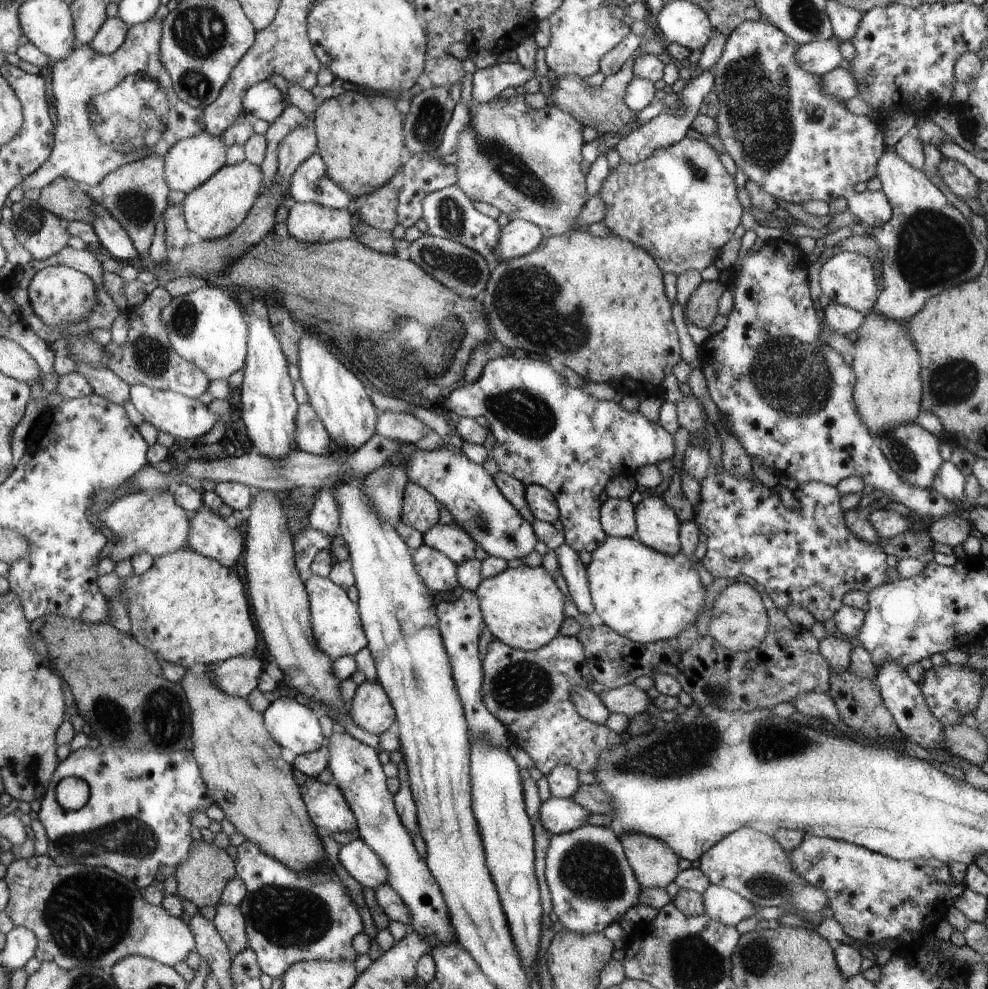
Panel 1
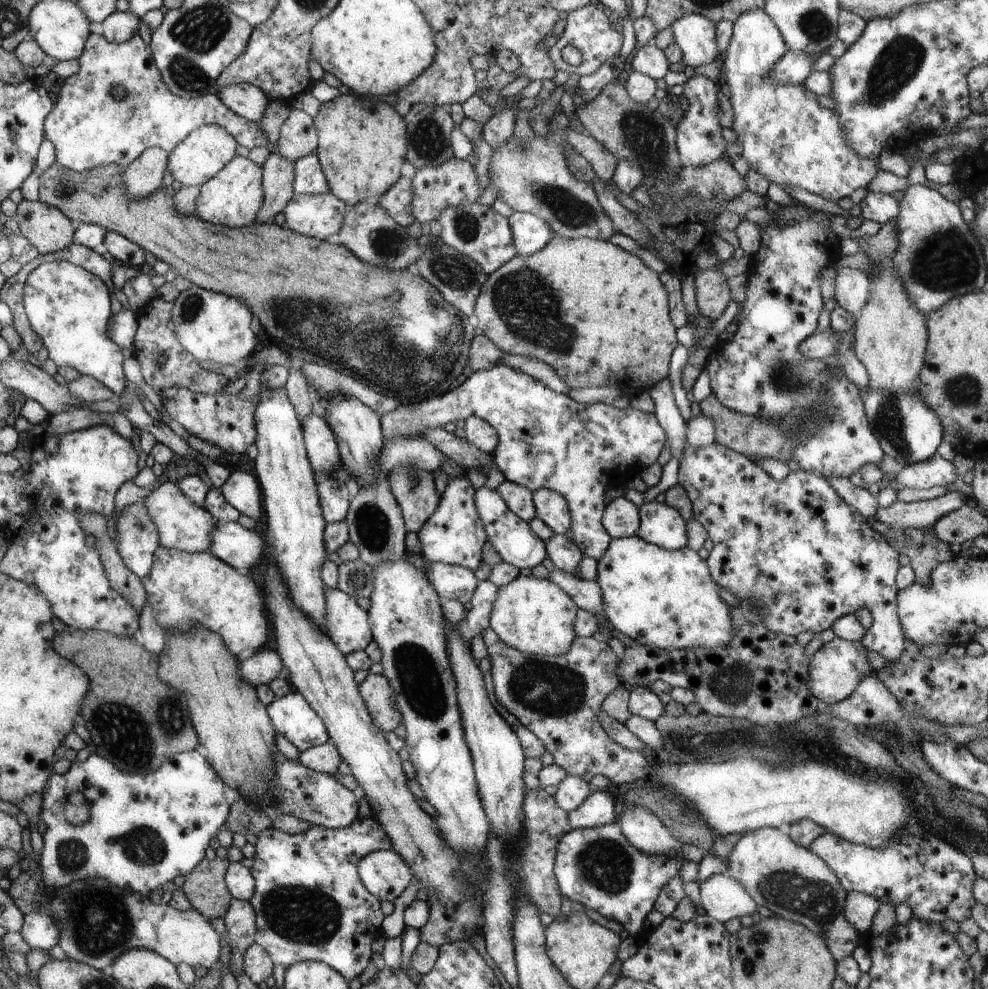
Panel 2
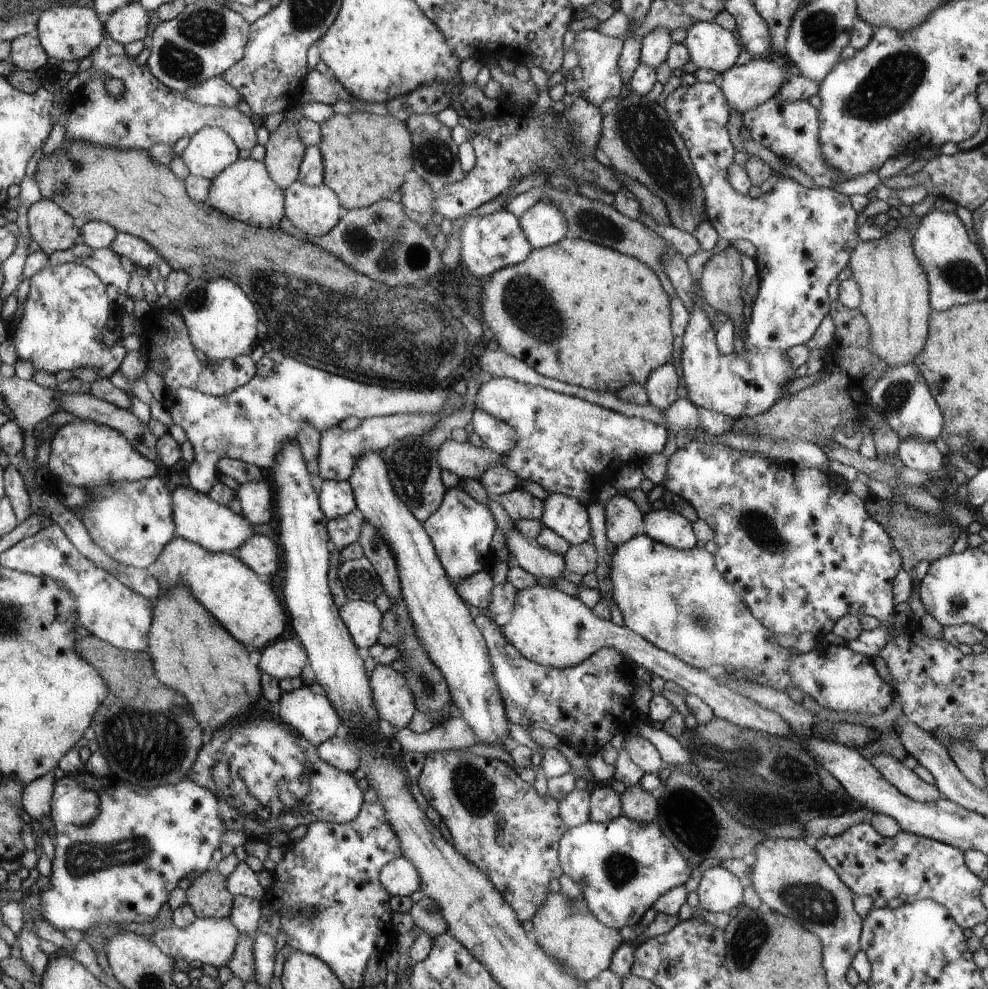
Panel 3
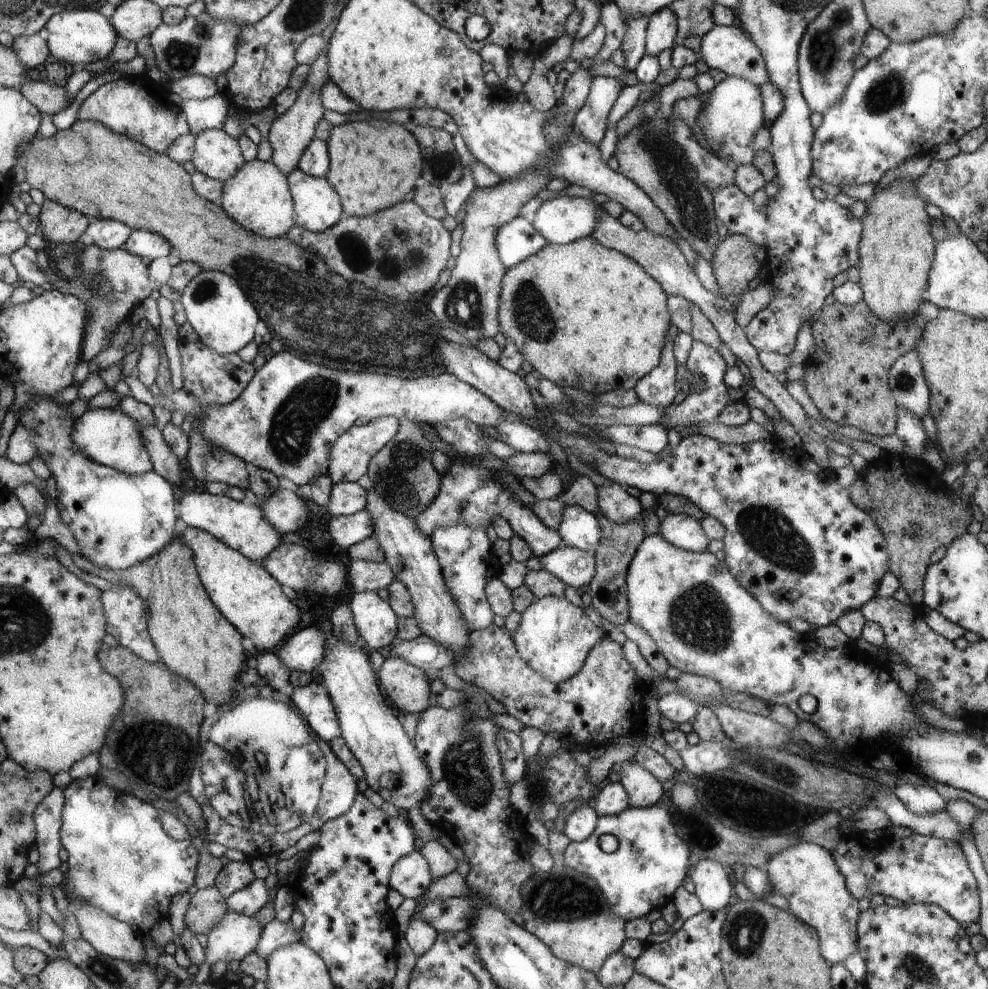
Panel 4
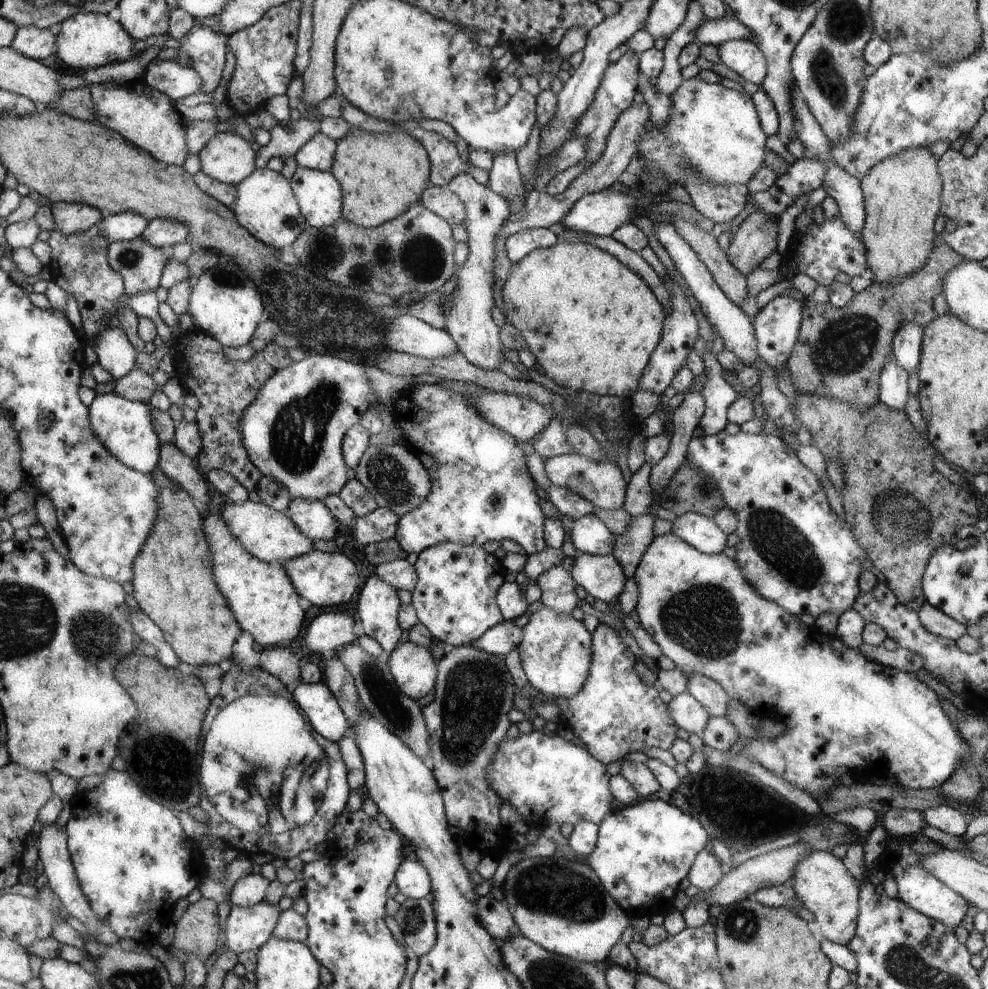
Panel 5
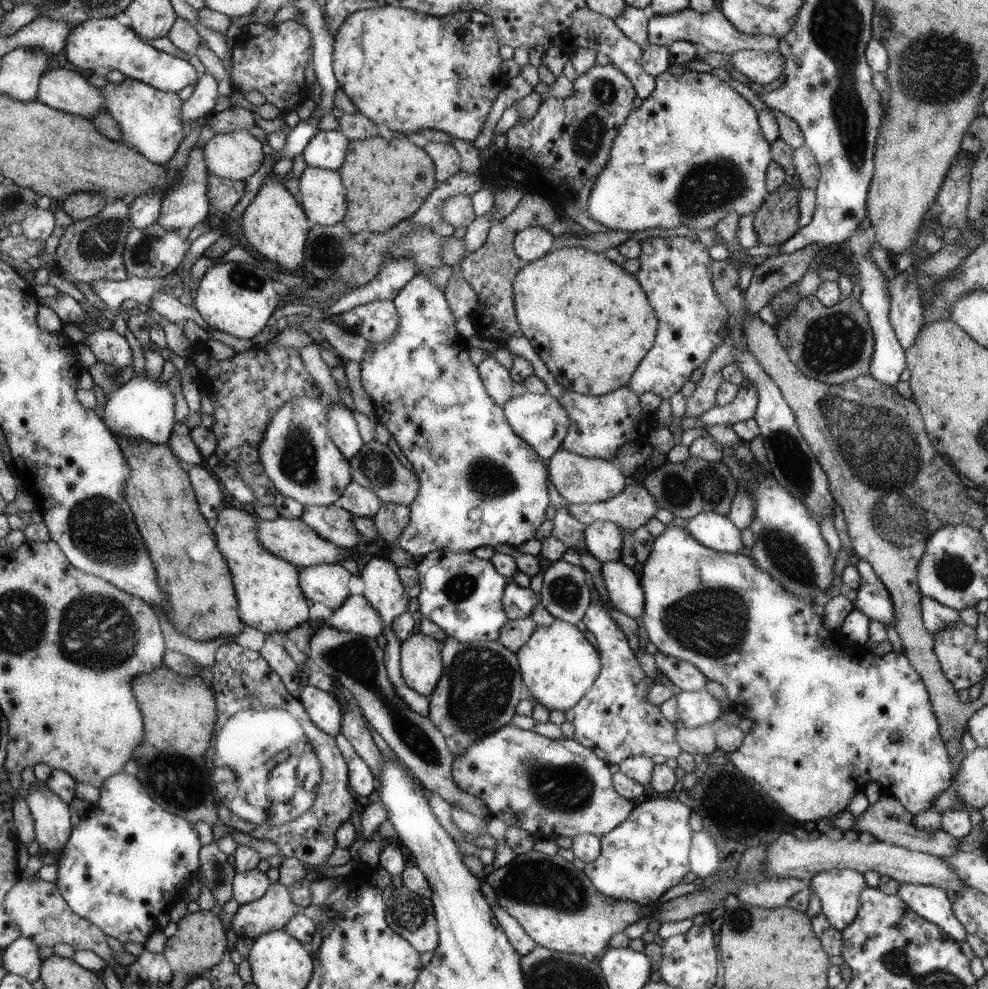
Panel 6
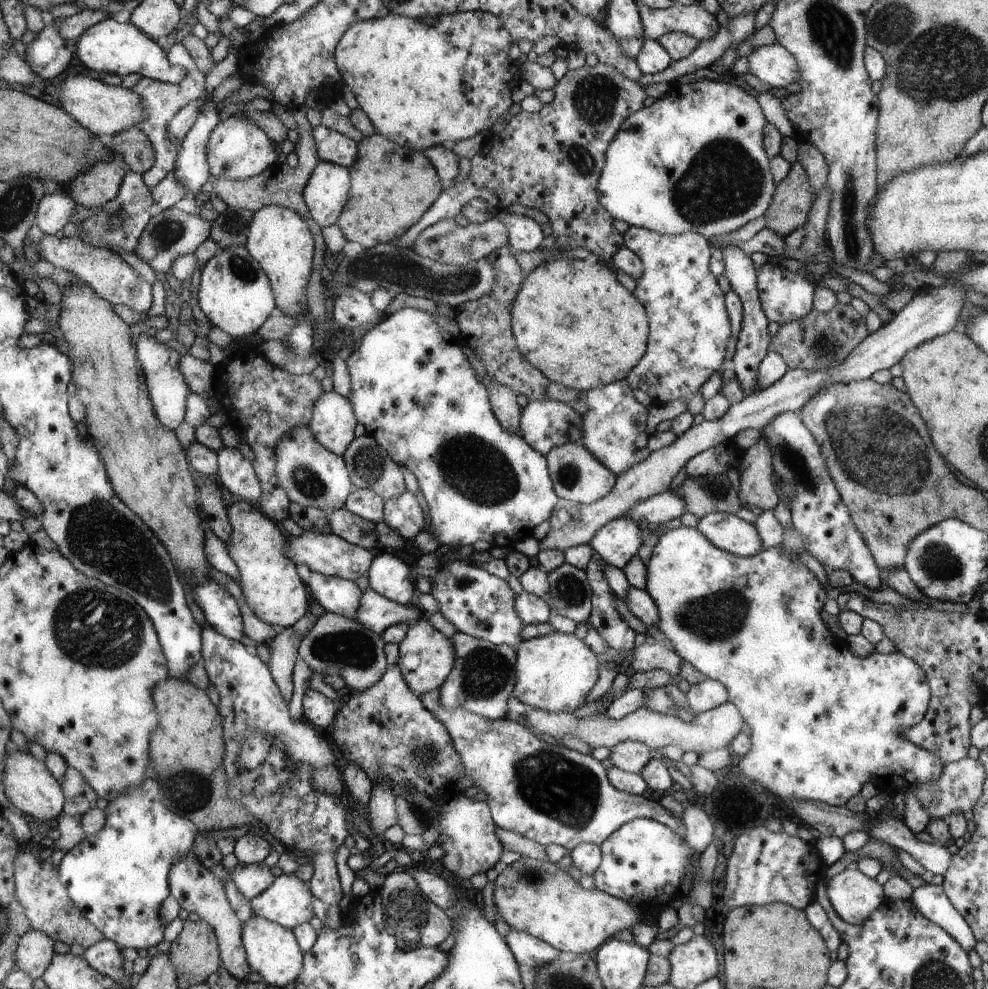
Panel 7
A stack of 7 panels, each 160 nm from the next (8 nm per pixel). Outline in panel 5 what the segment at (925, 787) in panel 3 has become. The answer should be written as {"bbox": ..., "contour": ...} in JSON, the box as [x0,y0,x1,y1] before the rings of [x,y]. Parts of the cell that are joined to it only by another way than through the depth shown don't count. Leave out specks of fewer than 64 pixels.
{"bbox":[922,803,971,837],"contour":[[[939,803],[922,812],[927,824],[948,832],[952,836],[962,837],[967,834],[971,819],[951,804]]]}

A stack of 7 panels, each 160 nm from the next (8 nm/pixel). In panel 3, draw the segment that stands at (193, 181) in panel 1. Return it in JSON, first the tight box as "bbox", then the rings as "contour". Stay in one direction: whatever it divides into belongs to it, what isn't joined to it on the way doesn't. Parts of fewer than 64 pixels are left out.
{"bbox":[180,127,238,180],"contour":[[[204,127],[191,136],[180,157],[190,175],[212,180],[238,160],[238,148],[229,133],[220,127]]]}

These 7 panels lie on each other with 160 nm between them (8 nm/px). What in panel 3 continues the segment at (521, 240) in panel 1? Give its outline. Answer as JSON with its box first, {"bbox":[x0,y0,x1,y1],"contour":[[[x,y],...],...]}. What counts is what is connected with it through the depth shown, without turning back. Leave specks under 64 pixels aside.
{"bbox":[519,199,569,249],"contour":[[[540,199],[519,218],[534,249],[560,243],[567,237],[569,222],[563,210],[550,199]]]}

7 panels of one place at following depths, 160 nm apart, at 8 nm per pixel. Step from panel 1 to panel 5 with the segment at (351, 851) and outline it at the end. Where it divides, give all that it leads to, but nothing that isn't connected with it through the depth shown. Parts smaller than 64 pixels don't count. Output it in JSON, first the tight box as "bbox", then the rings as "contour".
{"bbox":[395,858,431,899],"contour":[[[404,858],[395,874],[396,886],[407,898],[421,899],[431,893],[429,872],[416,860]]]}

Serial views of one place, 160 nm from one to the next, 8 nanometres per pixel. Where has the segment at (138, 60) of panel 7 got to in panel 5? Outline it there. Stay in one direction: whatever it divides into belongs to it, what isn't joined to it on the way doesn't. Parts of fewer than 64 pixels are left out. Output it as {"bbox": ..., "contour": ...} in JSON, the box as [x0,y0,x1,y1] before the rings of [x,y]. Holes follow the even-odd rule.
{"bbox":[55,13,203,101],"contour":[[[78,13],[63,20],[60,33],[55,36],[56,54],[62,60],[63,68],[69,72],[84,72],[87,68],[103,67],[136,59],[139,54],[134,49],[136,41],[127,29],[107,14]],[[176,59],[151,60],[142,79],[148,86],[169,96],[173,101],[201,92],[203,79],[195,68],[181,65]]]}

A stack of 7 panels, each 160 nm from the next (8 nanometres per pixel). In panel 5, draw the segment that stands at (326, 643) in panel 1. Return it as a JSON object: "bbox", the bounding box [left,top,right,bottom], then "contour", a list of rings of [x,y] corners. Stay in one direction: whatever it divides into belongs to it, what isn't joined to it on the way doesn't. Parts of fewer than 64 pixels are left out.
{"bbox":[356,573,405,658],"contour":[[[372,573],[360,588],[359,599],[356,602],[359,632],[374,638],[382,647],[383,656],[386,658],[389,658],[389,654],[405,639],[405,632],[398,619],[401,605],[398,589],[376,573]]]}

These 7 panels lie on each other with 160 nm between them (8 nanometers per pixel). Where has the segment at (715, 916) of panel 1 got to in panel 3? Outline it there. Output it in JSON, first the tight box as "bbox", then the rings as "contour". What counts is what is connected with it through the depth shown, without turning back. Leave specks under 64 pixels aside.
{"bbox":[695,867,745,912],"contour":[[[724,867],[707,868],[701,872],[701,880],[695,890],[700,910],[730,912],[742,903],[745,882]]]}

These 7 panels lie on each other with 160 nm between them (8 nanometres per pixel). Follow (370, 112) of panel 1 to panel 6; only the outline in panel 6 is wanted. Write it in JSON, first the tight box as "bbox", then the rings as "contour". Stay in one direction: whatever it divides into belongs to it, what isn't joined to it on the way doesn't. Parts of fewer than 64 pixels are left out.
{"bbox":[338,132,438,234],"contour":[[[384,132],[366,140],[362,138],[350,140],[348,156],[338,172],[347,187],[347,212],[342,223],[352,233],[368,231],[380,234],[407,222],[435,192],[434,186],[438,181],[435,163],[431,156],[428,156],[424,149],[416,148],[406,135],[400,133],[387,134]]]}

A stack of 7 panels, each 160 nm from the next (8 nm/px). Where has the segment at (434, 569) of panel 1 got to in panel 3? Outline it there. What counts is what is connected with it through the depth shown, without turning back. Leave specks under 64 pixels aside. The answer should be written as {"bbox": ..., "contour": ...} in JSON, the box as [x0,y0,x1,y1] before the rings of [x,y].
{"bbox":[455,571,496,610],"contour":[[[480,571],[466,581],[455,585],[459,595],[467,602],[468,606],[476,606],[482,610],[489,608],[493,602],[492,589],[496,586],[489,572]]]}

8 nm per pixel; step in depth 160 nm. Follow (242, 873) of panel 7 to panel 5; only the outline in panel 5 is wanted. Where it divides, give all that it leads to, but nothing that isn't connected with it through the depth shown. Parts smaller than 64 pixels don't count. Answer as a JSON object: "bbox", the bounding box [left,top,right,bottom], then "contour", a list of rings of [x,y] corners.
{"bbox":[229,872,270,907],"contour":[[[252,872],[232,885],[229,902],[232,906],[251,907],[266,900],[268,890],[270,881],[260,873]]]}

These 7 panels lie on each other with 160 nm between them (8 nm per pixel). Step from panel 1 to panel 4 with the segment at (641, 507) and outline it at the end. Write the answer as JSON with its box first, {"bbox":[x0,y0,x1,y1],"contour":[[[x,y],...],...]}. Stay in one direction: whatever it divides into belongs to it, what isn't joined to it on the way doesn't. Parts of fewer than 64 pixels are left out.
{"bbox":[660,513,714,553],"contour":[[[668,513],[661,520],[660,533],[678,548],[701,553],[714,550],[714,541],[707,535],[701,521],[687,514]]]}

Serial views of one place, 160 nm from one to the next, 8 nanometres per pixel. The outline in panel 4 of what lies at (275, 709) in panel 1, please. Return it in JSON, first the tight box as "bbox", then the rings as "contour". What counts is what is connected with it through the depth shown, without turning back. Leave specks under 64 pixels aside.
{"bbox":[289,679,342,742],"contour":[[[316,679],[306,686],[294,687],[289,697],[316,738],[330,742],[342,735],[332,696],[322,682]]]}

